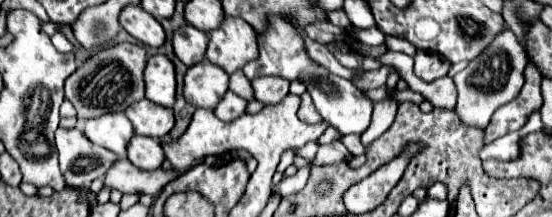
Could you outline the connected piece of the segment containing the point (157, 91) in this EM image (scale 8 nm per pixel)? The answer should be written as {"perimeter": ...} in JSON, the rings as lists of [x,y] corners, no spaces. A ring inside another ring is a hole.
{"perimeter":[[[156,54],[148,58],[144,70],[144,84],[146,84],[148,100],[168,108],[174,104],[174,96],[176,96],[174,64],[164,54]]]}

